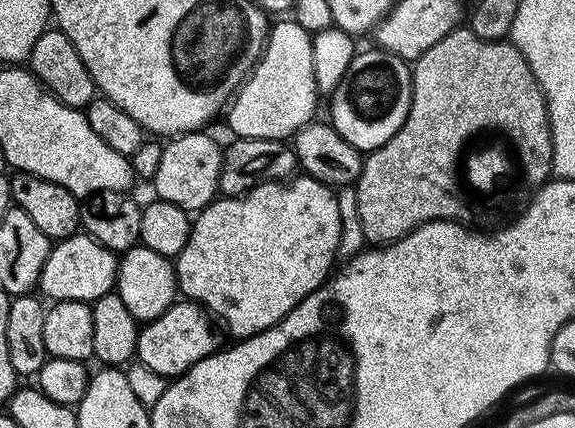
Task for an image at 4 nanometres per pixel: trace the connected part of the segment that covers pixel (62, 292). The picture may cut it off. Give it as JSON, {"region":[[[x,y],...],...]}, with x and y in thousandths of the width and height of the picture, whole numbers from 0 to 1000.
{"region":[[[148,544],[103,558],[87,579],[87,598],[77,614],[71,647],[66,650],[66,671],[82,701],[103,699],[108,706],[103,710],[108,713],[157,713],[163,701],[200,678],[205,659],[205,610],[207,598],[200,589]]]}

